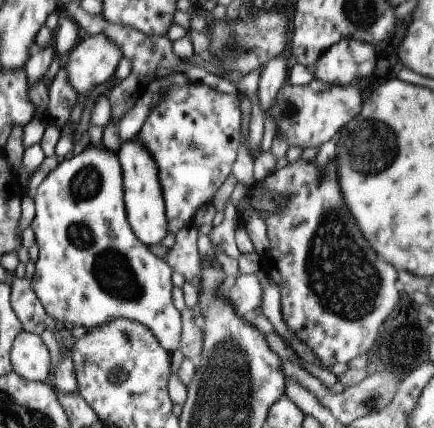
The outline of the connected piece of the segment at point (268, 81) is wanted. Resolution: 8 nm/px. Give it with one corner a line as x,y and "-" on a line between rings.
276,56
264,63
257,85
257,103
266,112
273,104
278,90
284,85
288,70
282,57

